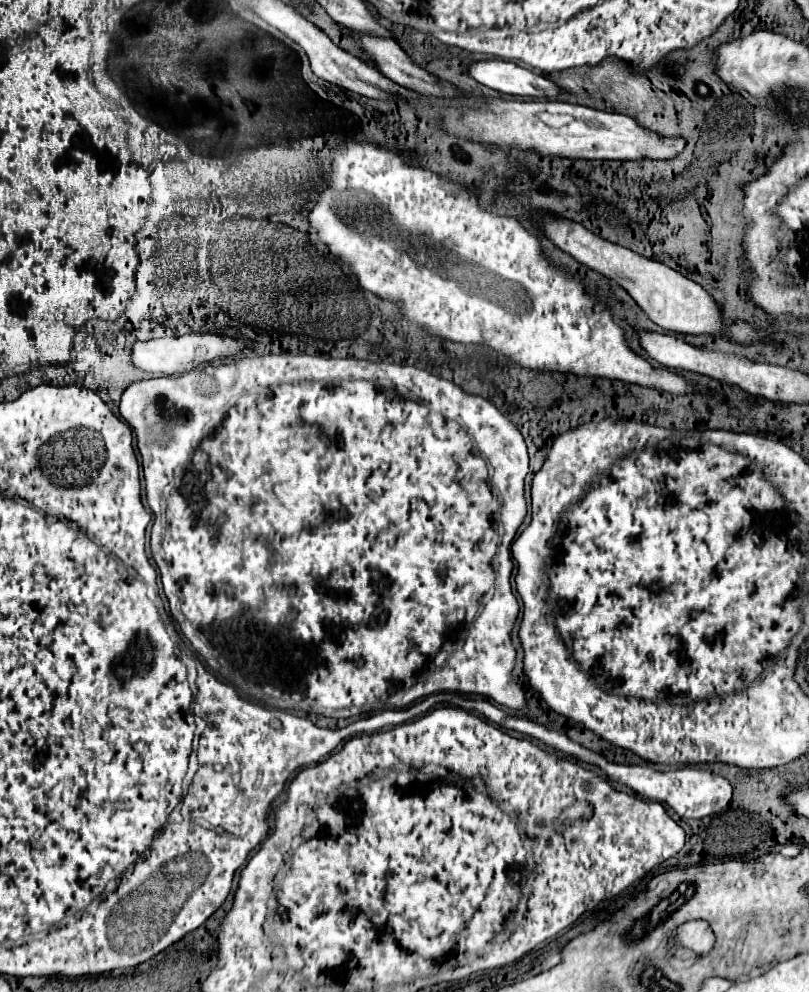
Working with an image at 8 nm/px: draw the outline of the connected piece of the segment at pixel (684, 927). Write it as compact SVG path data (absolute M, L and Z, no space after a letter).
M702 919L686 921L674 929L674 947L684 947L704 957L714 947L714 933Z

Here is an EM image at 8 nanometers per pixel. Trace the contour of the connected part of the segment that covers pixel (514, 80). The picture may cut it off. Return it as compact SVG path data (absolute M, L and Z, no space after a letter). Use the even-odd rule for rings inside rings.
M482 59L468 67L468 75L494 91L524 97L556 97L560 89L544 75L536 75L516 63L502 59Z

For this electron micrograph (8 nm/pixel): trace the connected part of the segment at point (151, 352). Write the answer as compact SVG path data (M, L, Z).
M198 333L198 335L182 335L182 337L170 337L170 339L154 339L154 341L136 341L132 345L130 361L146 371L146 373L158 373L158 375L176 375L186 373L194 367L204 367L208 361L218 357L236 355L244 347L242 341L220 335L220 333Z

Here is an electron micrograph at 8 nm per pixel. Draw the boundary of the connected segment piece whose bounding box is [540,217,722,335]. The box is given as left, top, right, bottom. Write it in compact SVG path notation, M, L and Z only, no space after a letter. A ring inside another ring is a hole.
M542 219L542 229L546 237L558 245L562 251L570 253L578 263L584 263L586 267L606 275L608 279L614 279L618 285L622 285L634 301L644 309L644 313L660 327L676 333L718 333L722 329L722 313L718 305L710 299L710 295L694 281L686 279L678 271L666 267L664 263L646 259L626 247L614 245L606 239L600 239L598 235L584 229L580 223L568 221L568 219Z

